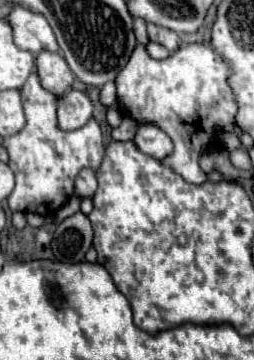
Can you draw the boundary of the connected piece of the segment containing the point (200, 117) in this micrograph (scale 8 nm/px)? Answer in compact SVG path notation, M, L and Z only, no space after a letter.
M190 43L162 61L152 59L144 45L138 45L128 65L116 77L116 85L118 99L122 101L126 115L134 117L138 123L160 123L160 127L172 135L176 151L168 159L162 159L162 163L168 163L190 183L204 183L206 179L224 179L224 175L218 171L212 171L210 175L204 173L198 165L200 155L204 155L206 149L218 145L218 129L234 131L236 127L236 103L226 79L228 63L224 63L224 59L220 59L220 55L216 55L210 45Z

